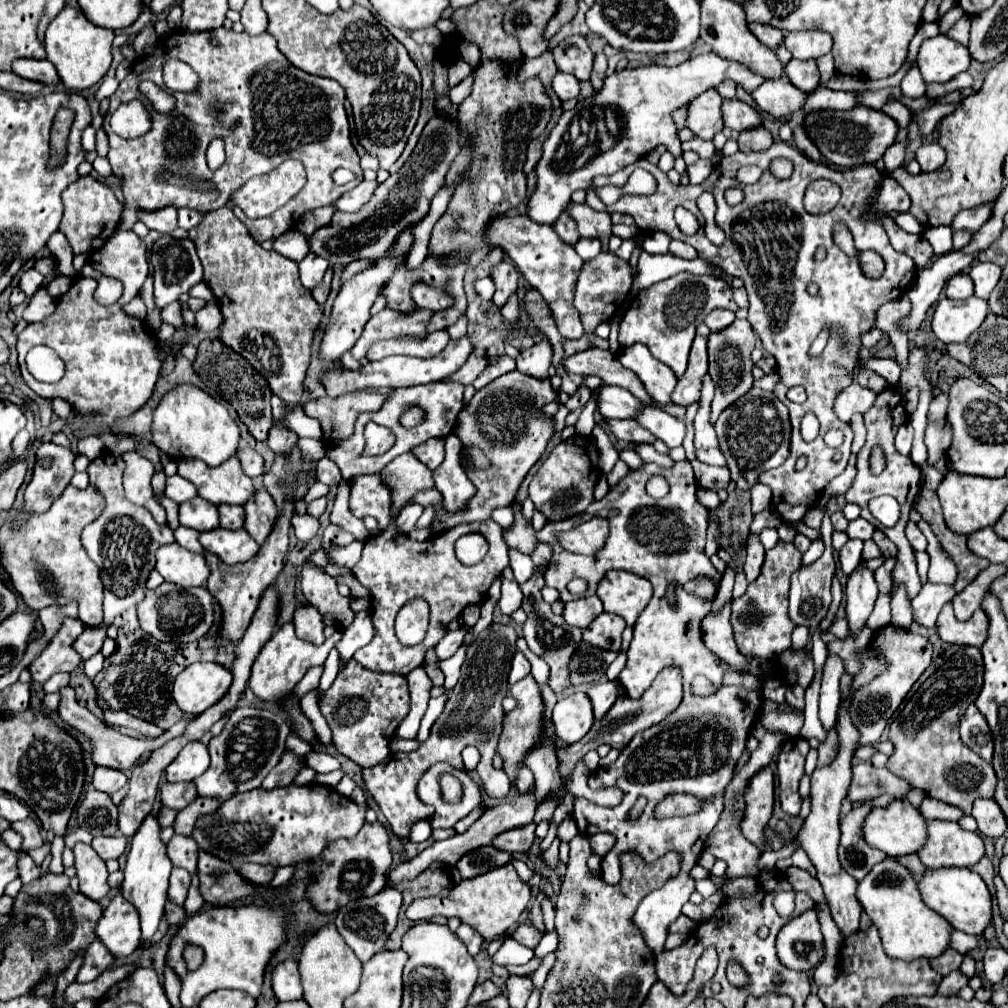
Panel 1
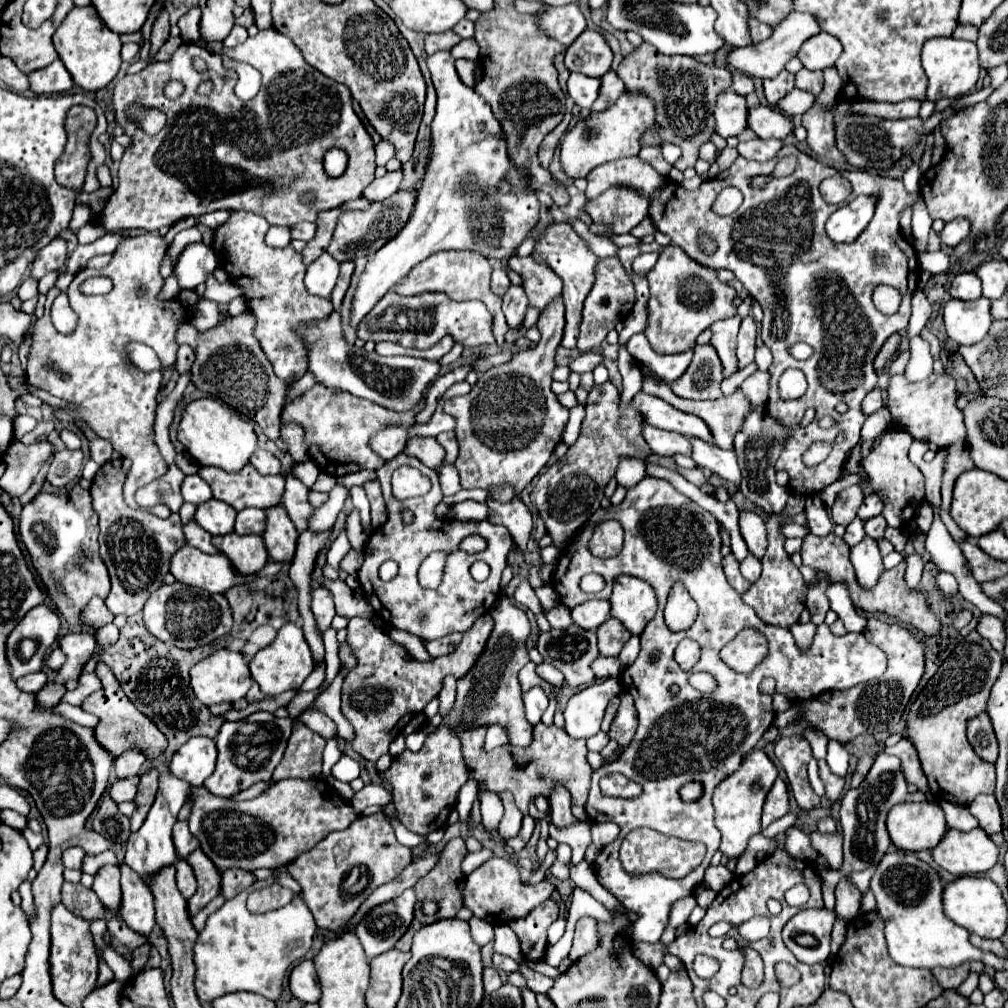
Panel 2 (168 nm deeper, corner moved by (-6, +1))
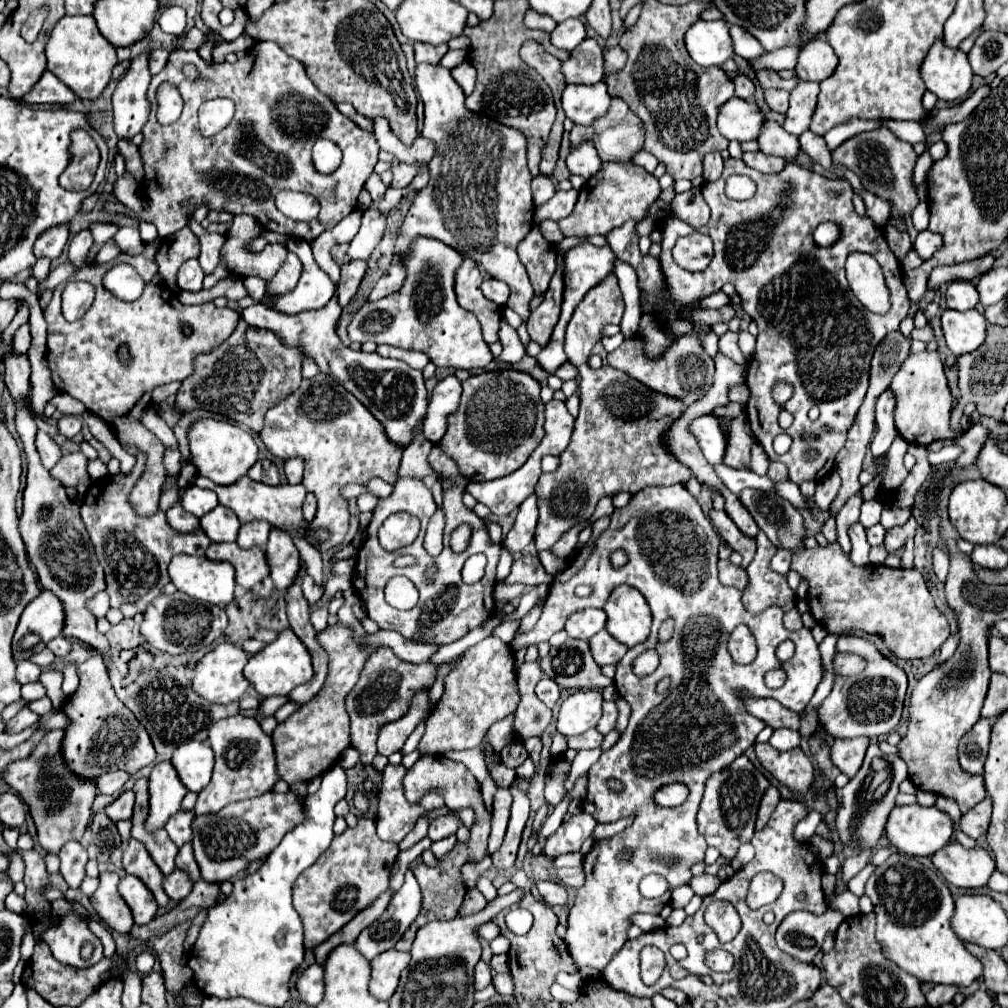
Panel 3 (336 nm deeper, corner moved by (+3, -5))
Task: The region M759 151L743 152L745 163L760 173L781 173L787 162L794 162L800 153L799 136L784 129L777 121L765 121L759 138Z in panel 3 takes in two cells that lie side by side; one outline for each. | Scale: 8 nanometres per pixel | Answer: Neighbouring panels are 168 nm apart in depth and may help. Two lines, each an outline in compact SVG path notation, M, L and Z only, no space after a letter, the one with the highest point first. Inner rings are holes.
M765 121L757 139L759 150L766 155L780 157L787 162L794 162L800 153L799 136L784 129L783 124L777 121Z
M760 150L757 152L743 152L741 158L748 166L760 171L760 173L781 173L787 165L786 160L777 156L766 155Z

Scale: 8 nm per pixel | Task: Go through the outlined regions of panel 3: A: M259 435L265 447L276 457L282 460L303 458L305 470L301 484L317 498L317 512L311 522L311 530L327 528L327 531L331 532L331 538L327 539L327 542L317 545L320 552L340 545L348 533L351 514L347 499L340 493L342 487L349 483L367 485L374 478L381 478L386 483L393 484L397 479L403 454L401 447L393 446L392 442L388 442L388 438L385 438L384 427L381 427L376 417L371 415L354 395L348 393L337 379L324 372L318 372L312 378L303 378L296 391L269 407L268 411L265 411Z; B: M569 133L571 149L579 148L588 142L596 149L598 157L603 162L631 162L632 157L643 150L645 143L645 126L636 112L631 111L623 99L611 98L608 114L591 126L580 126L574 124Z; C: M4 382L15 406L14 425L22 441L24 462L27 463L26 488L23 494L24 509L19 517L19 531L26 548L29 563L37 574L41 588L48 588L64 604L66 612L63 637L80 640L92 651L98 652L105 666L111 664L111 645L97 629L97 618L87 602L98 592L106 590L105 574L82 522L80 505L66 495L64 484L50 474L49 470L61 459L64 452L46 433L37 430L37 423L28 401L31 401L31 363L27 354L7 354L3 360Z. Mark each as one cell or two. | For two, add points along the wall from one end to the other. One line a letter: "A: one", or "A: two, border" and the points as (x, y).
A: one
B: one
C: two, border (37, 430), (34, 445), (42, 465), (48, 470)

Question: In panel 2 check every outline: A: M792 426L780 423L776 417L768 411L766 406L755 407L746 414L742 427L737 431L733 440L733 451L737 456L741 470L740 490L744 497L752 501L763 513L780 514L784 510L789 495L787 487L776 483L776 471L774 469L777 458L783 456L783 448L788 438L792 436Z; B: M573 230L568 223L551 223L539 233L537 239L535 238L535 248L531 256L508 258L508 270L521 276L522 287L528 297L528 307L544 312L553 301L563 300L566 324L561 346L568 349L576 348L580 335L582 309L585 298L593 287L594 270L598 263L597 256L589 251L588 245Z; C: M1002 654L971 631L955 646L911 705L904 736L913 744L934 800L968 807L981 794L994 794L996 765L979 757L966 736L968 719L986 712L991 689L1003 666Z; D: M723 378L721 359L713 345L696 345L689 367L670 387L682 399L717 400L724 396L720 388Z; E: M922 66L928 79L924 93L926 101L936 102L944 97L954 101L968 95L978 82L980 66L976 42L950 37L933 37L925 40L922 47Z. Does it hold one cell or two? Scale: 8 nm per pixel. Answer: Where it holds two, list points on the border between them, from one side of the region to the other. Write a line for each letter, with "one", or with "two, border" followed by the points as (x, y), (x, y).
A: one
B: two, border (531, 255), (534, 260), (545, 265), (560, 279), (561, 298)
C: one
D: one
E: one

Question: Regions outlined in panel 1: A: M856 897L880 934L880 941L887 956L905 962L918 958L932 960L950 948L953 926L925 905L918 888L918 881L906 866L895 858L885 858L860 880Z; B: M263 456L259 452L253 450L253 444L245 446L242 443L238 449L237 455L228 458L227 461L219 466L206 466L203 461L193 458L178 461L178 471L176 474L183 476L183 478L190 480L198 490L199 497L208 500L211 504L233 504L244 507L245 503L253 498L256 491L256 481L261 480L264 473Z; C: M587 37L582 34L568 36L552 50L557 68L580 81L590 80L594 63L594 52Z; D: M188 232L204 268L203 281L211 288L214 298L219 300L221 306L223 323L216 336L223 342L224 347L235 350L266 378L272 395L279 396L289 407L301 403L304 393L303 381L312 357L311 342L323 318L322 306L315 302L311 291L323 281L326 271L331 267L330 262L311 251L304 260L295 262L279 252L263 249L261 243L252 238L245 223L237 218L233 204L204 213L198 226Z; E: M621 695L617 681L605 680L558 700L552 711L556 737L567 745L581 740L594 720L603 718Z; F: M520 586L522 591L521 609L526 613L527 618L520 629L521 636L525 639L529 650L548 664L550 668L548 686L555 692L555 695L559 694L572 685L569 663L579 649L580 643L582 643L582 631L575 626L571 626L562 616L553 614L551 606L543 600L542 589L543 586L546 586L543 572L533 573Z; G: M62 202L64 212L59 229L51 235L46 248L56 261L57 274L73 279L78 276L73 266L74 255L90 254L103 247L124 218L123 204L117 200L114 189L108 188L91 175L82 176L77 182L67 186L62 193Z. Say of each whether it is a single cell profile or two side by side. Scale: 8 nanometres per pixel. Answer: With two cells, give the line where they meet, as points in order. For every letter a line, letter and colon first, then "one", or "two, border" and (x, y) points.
A: one
B: two, border (236, 455), (241, 469), (255, 481)
C: one
D: two, border (298, 262), (299, 281), (310, 291)
E: two, border (585, 689), (585, 693), (592, 705), (594, 719)
F: one
G: two, border (58, 230), (67, 240), (74, 254)

